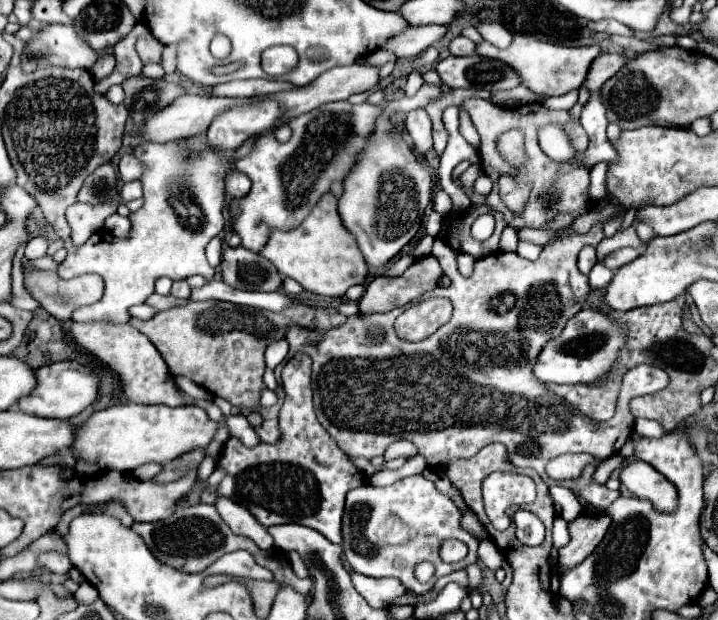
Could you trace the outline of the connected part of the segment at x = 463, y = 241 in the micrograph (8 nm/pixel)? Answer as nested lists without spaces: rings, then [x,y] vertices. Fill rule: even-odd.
[[[472,205],[474,209],[472,211],[464,211],[460,215],[452,215],[450,221],[448,221],[448,231],[442,233],[442,239],[454,249],[454,251],[462,251],[462,253],[470,253],[474,255],[476,259],[488,255],[488,253],[494,253],[498,251],[498,239],[500,239],[500,233],[504,231],[506,227],[506,221],[502,217],[502,213],[498,211],[490,211],[488,205]],[[482,213],[492,213],[494,219],[496,219],[496,235],[492,235],[488,241],[476,241],[472,235],[470,235],[470,227],[474,223],[474,219]]]

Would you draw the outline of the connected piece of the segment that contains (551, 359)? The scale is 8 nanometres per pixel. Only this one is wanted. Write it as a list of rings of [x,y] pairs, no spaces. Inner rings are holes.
[[[582,309],[576,313],[560,333],[560,337],[548,341],[534,363],[534,375],[544,383],[594,383],[612,369],[618,349],[624,345],[626,333],[616,321],[594,309]]]

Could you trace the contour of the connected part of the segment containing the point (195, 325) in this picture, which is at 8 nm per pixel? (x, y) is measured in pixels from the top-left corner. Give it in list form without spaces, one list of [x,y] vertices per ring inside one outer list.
[[[188,301],[184,307],[160,311],[148,321],[132,317],[130,325],[154,343],[172,375],[184,375],[212,395],[234,405],[240,403],[244,409],[252,409],[258,407],[260,391],[264,387],[264,349],[268,343],[284,337],[286,325],[296,323],[302,327],[318,325],[318,329],[332,329],[344,321],[346,315],[336,309],[308,307],[300,303],[290,305],[290,309],[282,309],[282,313],[270,313],[224,301]]]

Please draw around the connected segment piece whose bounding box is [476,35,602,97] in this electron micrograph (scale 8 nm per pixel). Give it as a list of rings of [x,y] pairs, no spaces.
[[[516,35],[508,49],[498,49],[498,47],[482,41],[476,45],[476,53],[482,57],[506,61],[508,65],[518,69],[518,75],[522,77],[526,87],[530,87],[536,93],[552,97],[552,95],[564,95],[572,89],[578,89],[586,81],[586,73],[590,71],[594,57],[598,57],[602,53],[602,47],[600,45],[560,47],[560,45],[538,41],[534,37],[528,37],[528,35]]]

